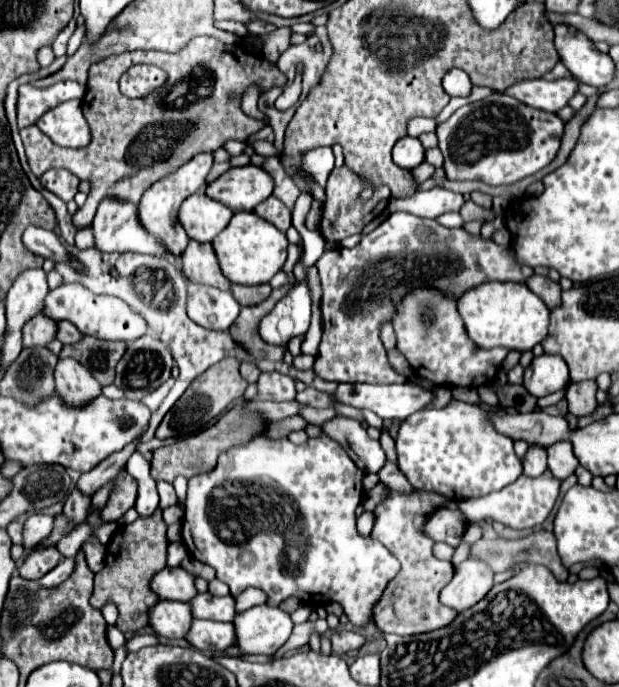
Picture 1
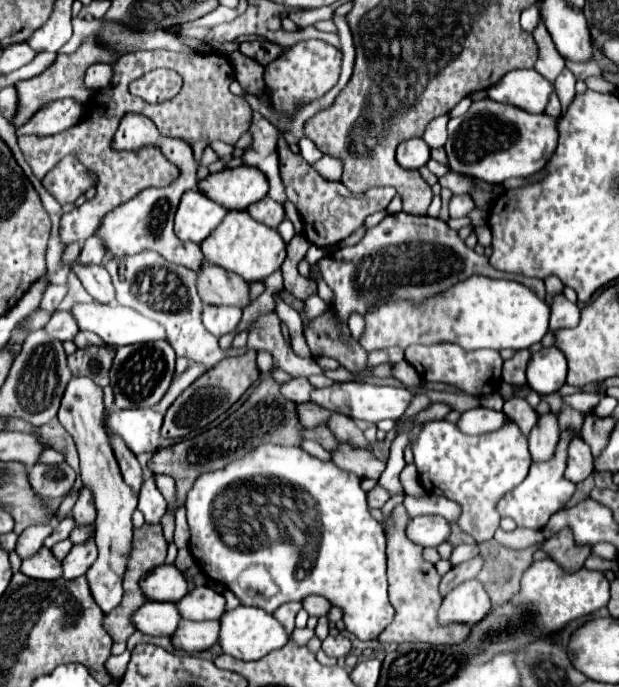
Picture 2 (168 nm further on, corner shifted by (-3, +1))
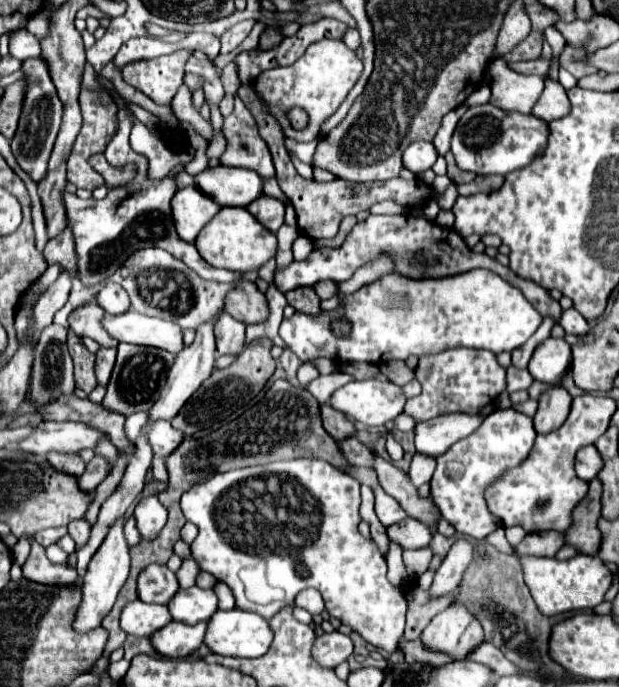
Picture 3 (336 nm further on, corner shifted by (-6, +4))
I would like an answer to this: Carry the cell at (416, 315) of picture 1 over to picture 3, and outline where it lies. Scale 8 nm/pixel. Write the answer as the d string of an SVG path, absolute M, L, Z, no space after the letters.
M453 348L433 356L421 356L415 370L415 378L423 386L421 396L407 400L405 414L413 416L417 422L425 422L451 412L477 414L481 408L495 404L497 396L507 388L505 368L497 364L497 358L489 350Z

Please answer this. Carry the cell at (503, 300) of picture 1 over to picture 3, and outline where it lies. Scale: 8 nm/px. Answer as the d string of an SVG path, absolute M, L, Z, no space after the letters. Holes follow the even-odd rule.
M469 270L431 280L407 280L391 272L353 294L339 294L339 300L341 304L335 310L323 310L315 316L295 312L281 322L279 336L303 362L325 356L335 364L341 360L385 364L391 360L407 360L409 356L439 354L457 346L499 354L525 344L543 322L541 314L517 288L491 270ZM341 318L351 324L351 332L349 336L337 338L331 322Z

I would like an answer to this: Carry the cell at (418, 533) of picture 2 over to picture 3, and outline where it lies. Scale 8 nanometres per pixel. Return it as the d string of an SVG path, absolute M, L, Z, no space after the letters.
M405 518L397 524L387 526L387 538L395 544L399 544L403 550L415 550L415 548L425 548L431 542L431 530L415 520L415 518Z

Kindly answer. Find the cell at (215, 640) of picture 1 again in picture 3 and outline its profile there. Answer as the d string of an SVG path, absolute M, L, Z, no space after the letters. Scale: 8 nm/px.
M171 622L167 624L167 628L151 636L151 646L161 656L185 658L203 644L205 630L207 622L199 622L195 626L187 626L183 622Z

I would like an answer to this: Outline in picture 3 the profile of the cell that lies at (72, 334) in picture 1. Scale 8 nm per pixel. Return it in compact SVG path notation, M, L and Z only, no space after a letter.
M101 348L97 352L97 360L95 360L95 376L97 376L97 384L99 386L107 386L113 364L115 364L115 348Z

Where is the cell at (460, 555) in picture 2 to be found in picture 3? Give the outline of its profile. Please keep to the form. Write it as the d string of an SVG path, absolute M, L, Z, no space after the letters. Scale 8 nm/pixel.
M459 538L453 544L451 552L447 554L445 562L435 572L433 584L429 588L429 596L435 600L439 596L447 596L447 592L455 590L471 560L473 560L473 546L465 538Z

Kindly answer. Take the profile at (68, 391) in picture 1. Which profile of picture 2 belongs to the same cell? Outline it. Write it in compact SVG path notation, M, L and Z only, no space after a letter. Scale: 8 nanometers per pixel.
M72 377L62 397L58 421L74 437L78 453L80 453L82 481L94 493L96 511L98 511L98 517L94 521L96 525L94 541L98 545L98 559L88 569L86 577L88 577L94 601L100 605L104 613L110 613L122 601L122 575L128 561L128 551L130 551L130 541L132 541L132 513L136 509L138 497L122 481L108 435L102 429L102 417L104 417L102 387L92 383L92 379L88 377Z

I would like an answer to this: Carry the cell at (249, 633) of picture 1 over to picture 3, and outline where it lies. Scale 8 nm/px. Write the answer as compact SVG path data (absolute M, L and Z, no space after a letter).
M241 608L233 610L217 610L215 616L207 622L207 636L205 644L211 652L219 656L237 656L237 658L259 658L263 652L269 650L273 642L273 632L265 618L255 612L247 612Z

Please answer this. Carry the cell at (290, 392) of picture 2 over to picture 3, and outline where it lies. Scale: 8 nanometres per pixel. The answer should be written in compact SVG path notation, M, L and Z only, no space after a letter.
M333 372L333 374L329 374L329 376L319 376L317 380L313 380L313 382L307 386L307 390L309 390L321 404L327 404L329 398L331 398L331 394L333 394L337 388L341 388L341 386L353 382L353 380L355 380L355 378L353 378L351 374Z

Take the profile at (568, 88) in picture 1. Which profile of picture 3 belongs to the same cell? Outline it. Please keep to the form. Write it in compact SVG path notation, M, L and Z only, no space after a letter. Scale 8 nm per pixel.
M493 60L487 70L491 76L491 104L505 112L531 114L535 102L543 92L543 76L521 76L511 72L505 60Z

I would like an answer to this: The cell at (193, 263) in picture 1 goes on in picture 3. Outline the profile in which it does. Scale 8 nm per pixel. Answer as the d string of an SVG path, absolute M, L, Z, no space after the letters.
M245 280L237 282L237 288L227 294L223 310L243 324L259 324L269 318L269 304L265 294L259 292L253 282Z

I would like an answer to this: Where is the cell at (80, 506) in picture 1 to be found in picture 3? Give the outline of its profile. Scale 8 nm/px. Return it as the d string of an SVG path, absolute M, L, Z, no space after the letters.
M49 528L49 530L37 532L37 534L35 534L35 540L47 548L47 546L55 544L55 542L65 534L65 532L67 532L67 528Z

